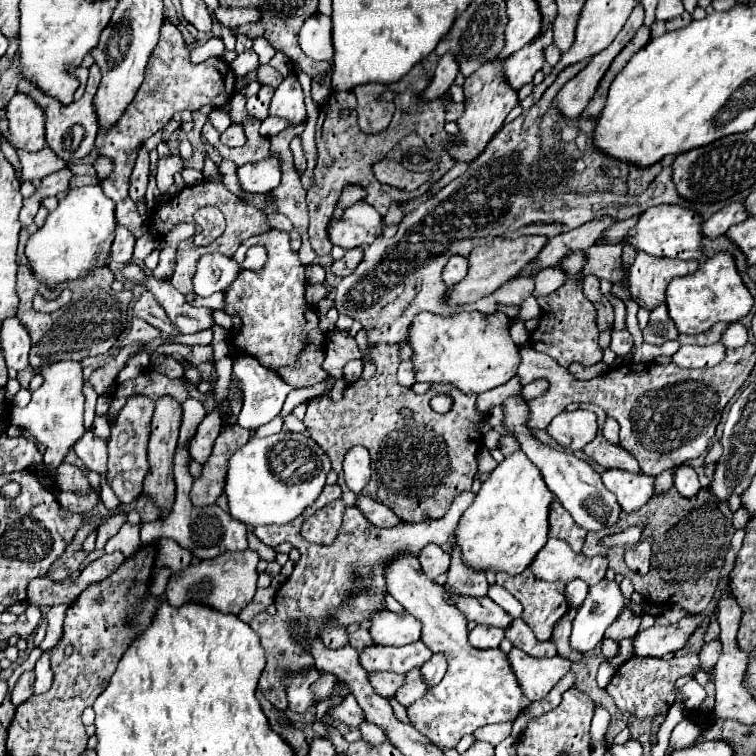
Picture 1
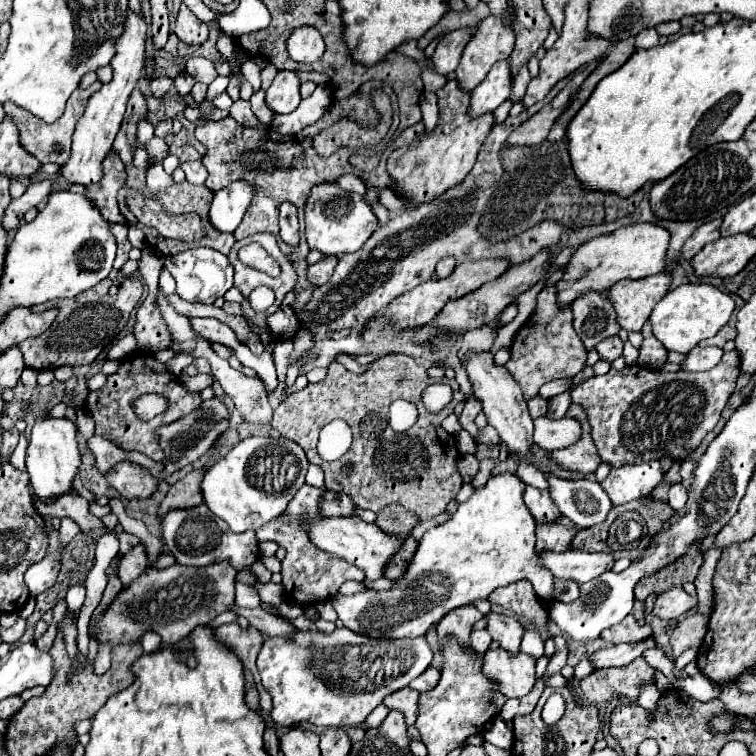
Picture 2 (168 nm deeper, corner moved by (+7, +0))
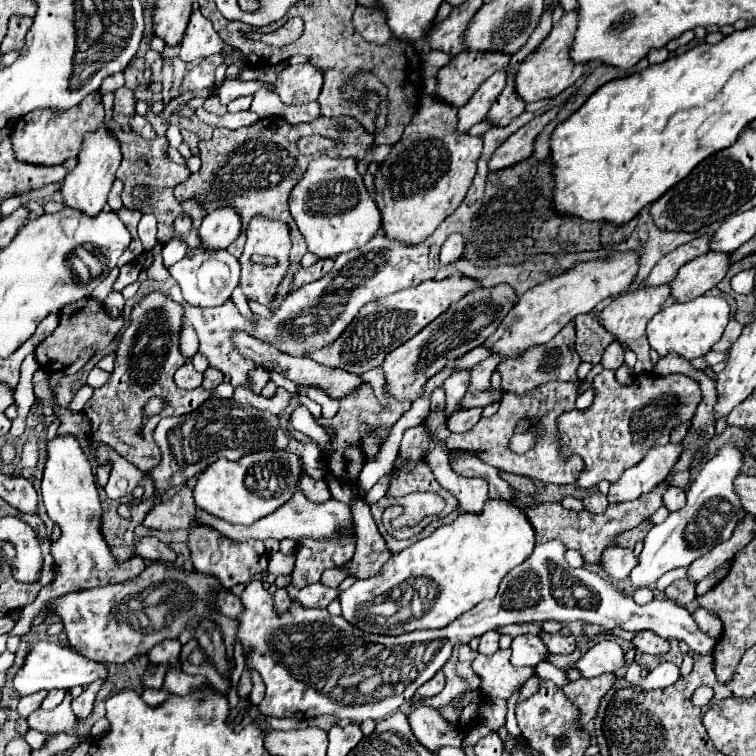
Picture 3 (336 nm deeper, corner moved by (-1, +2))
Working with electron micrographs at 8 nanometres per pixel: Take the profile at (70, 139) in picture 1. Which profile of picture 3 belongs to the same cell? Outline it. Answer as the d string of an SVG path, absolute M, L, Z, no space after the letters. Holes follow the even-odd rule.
M91 93L79 107L67 111L51 111L49 107L31 111L17 121L11 133L15 159L31 165L61 165L69 157L77 157L87 133L95 133L103 125L103 103L101 93Z

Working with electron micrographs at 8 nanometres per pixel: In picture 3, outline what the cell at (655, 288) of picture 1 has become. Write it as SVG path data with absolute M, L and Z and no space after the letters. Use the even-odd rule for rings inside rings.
M659 285L659 287L641 287L633 293L623 293L615 301L611 301L601 313L599 313L599 323L605 327L617 343L627 345L635 355L637 355L637 365L633 367L635 375L645 375L653 369L651 359L649 359L649 347L647 347L647 337L645 337L645 327L653 319L653 315L663 307L663 303L669 299L669 285Z

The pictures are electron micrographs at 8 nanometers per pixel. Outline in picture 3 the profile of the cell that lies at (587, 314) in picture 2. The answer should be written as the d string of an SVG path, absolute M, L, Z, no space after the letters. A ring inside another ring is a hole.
M595 313L575 317L575 327L577 327L575 349L581 357L581 361L597 365L601 361L605 347L613 341L611 335L607 335L607 331L603 331L603 327L599 327Z

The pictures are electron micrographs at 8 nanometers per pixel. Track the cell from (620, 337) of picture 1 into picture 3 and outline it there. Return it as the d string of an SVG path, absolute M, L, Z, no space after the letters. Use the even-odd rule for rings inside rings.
M611 343L605 353L603 353L603 359L601 359L601 365L603 369L617 369L623 365L623 347L619 347L619 343Z

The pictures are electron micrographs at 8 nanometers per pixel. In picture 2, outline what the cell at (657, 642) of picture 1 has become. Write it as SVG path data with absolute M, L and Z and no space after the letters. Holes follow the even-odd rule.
M645 637L643 641L637 643L621 643L621 645L607 645L603 649L599 649L597 653L593 653L591 661L597 669L605 669L605 667L625 667L631 661L635 661L637 657L641 657L645 651L657 647L655 637Z

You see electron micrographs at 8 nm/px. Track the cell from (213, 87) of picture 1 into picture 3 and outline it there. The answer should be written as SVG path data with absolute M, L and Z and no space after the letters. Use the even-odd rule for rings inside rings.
M117 179L115 183L113 183L113 187L111 187L111 191L109 191L109 207L113 209L113 211L117 211L123 203L121 203L121 191L123 191L123 183Z

